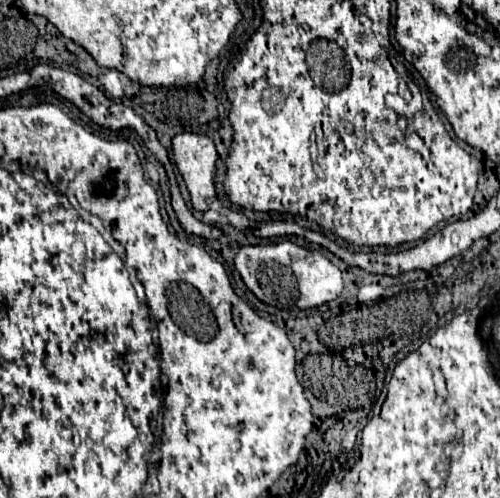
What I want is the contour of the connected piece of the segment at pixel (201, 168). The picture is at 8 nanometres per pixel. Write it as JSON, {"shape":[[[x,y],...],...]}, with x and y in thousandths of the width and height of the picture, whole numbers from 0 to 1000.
{"shape":[[[354,269],[346,277],[346,317],[382,390],[386,418],[410,426],[434,398],[430,386],[430,289],[402,269]]]}

